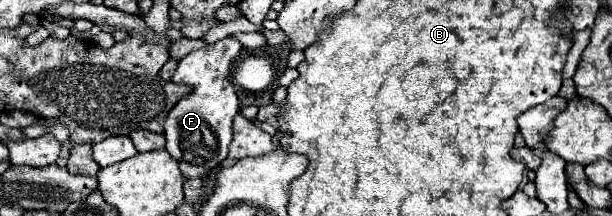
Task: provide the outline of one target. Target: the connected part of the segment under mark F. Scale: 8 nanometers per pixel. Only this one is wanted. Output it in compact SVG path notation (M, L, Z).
M226 37L204 45L202 49L192 51L182 61L178 61L172 81L192 87L192 93L182 97L168 113L164 121L164 137L166 151L178 161L184 177L202 177L226 159L228 143L232 141L232 119L240 111L236 87L228 77L240 51L240 41Z

